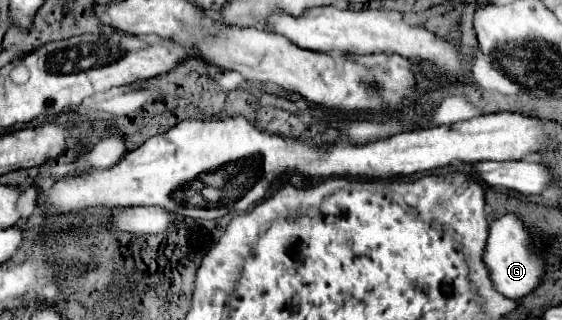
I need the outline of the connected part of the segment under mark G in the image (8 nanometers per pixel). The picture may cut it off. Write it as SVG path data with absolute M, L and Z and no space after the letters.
M506 214L490 222L490 232L488 232L488 242L482 254L482 262L486 264L490 272L490 280L494 288L512 300L530 294L538 286L538 278L542 278L544 274L542 256L534 252L526 226L514 214Z

